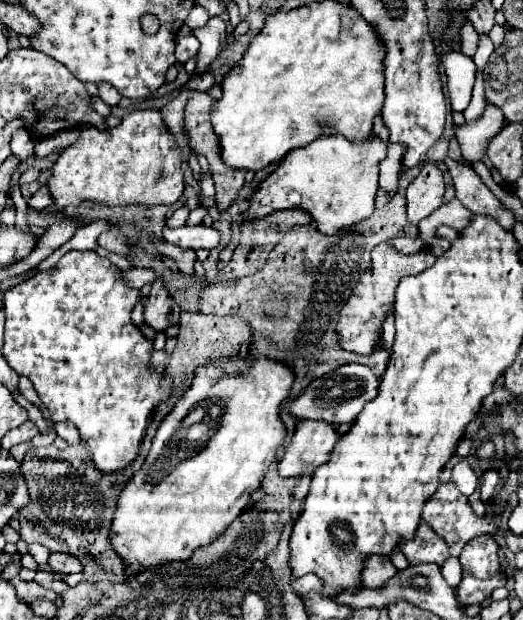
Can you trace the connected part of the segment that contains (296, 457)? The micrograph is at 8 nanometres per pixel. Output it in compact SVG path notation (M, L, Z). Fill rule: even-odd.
M298 421L294 437L278 461L278 475L302 477L312 473L330 459L336 441L338 435L332 425L324 425L324 421Z

